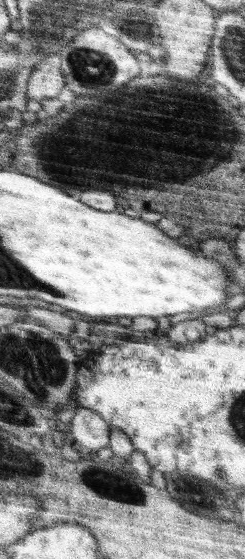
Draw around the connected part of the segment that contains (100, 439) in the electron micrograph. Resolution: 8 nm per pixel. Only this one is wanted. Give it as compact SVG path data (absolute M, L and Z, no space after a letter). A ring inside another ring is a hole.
M77 406L69 429L69 434L72 434L70 440L95 455L98 450L108 446L110 429L111 426L98 412Z

